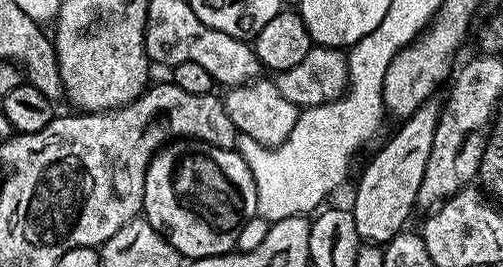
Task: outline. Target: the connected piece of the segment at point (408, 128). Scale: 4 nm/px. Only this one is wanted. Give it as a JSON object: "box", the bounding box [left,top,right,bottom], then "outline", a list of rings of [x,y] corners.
{"box":[349,96,441,244],"outline":[[[432,96],[407,118],[398,123],[395,135],[372,156],[355,186],[355,199],[349,203],[353,224],[364,242],[386,244],[398,234],[404,233],[411,213],[417,210],[421,176],[425,176],[425,164],[429,164],[429,152],[433,149],[433,132],[437,132],[441,102]]]}

